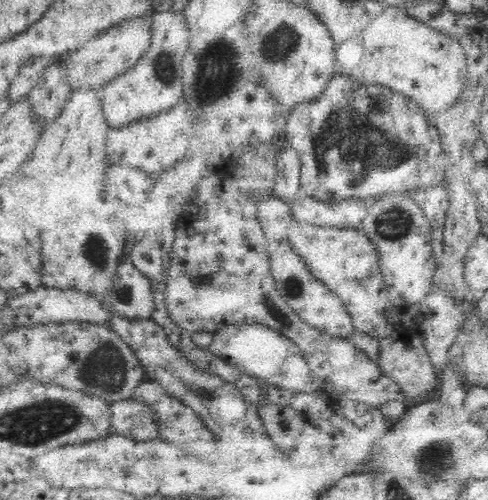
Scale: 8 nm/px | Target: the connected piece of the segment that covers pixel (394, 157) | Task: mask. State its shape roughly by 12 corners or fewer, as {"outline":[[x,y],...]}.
{"outline":[[338,72],[283,137],[327,204],[444,182],[430,115]]}

